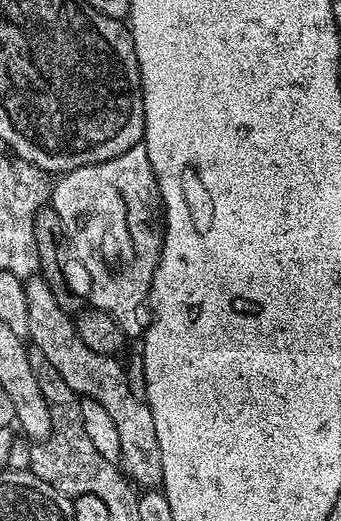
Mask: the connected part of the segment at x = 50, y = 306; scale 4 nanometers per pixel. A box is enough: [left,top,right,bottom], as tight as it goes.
[24,274,163,489]

